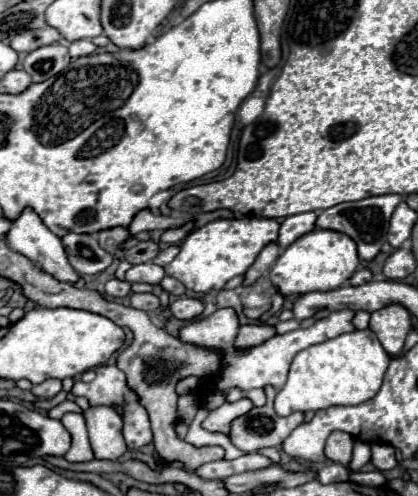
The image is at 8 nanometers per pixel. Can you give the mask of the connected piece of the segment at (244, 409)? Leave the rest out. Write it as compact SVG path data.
M238 400L238 402L224 402L220 408L212 410L208 414L208 418L202 422L202 428L208 432L222 432L222 434L230 434L230 426L236 418L248 414L252 410L252 402L250 400Z

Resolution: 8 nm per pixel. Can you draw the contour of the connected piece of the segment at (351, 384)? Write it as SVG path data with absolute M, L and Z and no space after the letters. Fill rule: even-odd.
M354 330L314 344L296 354L288 382L274 400L274 410L278 416L290 416L292 412L316 412L330 406L362 404L378 394L388 364L390 358L372 330Z

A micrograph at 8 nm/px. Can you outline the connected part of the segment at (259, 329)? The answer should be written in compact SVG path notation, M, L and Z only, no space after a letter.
M248 324L248 326L242 326L242 330L238 332L238 336L234 340L234 348L236 350L248 350L248 348L260 346L266 340L270 340L274 334L276 334L274 326L268 326L268 324Z

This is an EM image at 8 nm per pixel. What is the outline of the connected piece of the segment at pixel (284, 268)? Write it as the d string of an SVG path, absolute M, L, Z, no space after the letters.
M312 230L300 236L282 252L282 256L270 268L270 282L274 290L286 298L308 292L328 292L346 284L356 272L358 264L360 258L356 254L356 244L350 236L334 230Z

